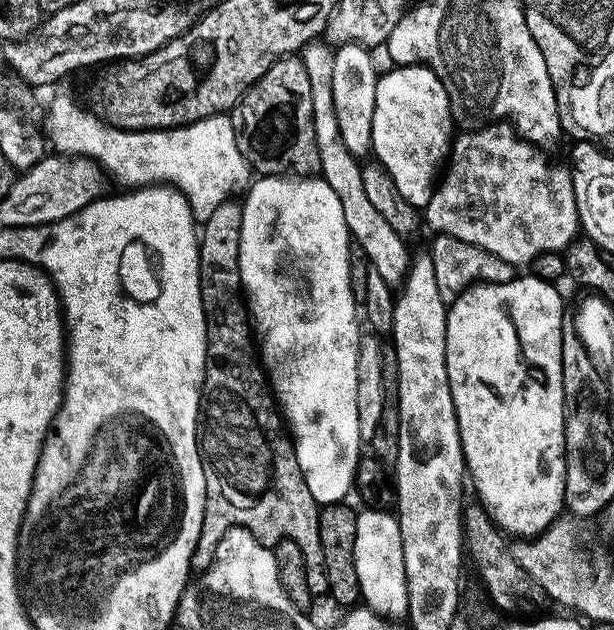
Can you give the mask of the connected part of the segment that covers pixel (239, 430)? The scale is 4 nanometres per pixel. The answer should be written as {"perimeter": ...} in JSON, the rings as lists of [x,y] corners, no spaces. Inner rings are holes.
{"perimeter":[[[228,200],[220,204],[213,211],[213,216],[202,219],[201,233],[199,234],[199,275],[201,276],[201,296],[203,297],[203,311],[207,321],[207,363],[205,364],[205,376],[203,377],[203,397],[201,399],[201,429],[199,431],[199,455],[203,457],[203,471],[205,472],[205,520],[201,520],[201,536],[197,540],[197,548],[193,552],[191,561],[192,571],[202,572],[209,568],[213,560],[213,552],[217,552],[217,544],[221,536],[234,526],[244,526],[264,546],[274,547],[282,538],[293,538],[301,548],[305,556],[305,568],[312,595],[321,596],[327,594],[327,577],[325,576],[325,556],[321,552],[321,536],[319,535],[319,511],[318,502],[313,500],[309,492],[309,484],[305,484],[305,476],[301,472],[301,464],[297,464],[295,455],[295,443],[281,417],[281,411],[269,389],[266,373],[257,357],[257,346],[253,341],[253,330],[249,325],[249,311],[243,292],[243,281],[239,275],[239,245],[241,244],[241,220],[243,208],[238,201]]]}

